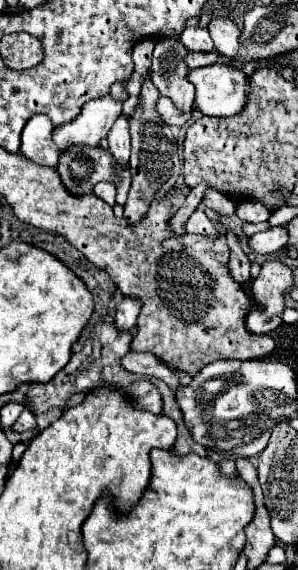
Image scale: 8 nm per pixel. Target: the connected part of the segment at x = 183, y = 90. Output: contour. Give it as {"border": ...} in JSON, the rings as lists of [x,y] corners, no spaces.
{"border":[[[161,39],[153,51],[151,81],[161,95],[169,97],[181,113],[193,111],[195,89],[187,81],[187,65],[183,63],[187,49],[179,39]]]}

